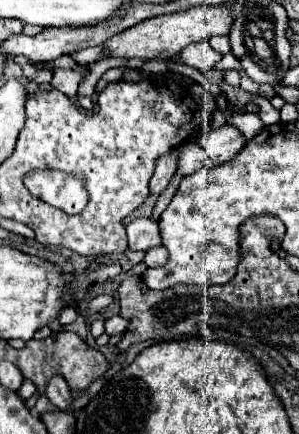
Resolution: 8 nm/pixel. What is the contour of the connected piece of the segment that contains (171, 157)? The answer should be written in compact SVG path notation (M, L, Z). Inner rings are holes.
M171 149L157 159L155 173L149 181L149 191L153 195L159 195L169 185L171 177L175 175L175 169L177 169L177 155L179 155L179 149Z

